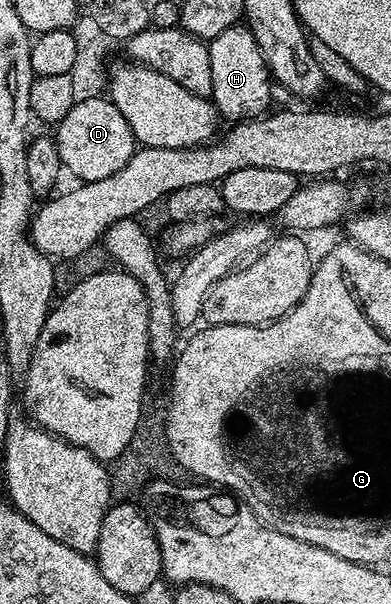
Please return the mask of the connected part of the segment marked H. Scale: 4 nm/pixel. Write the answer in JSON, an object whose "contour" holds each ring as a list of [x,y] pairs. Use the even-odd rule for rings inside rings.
{"contour":[[[239,25],[224,29],[224,33],[209,40],[208,46],[212,57],[212,102],[218,108],[219,116],[223,120],[245,121],[267,114],[272,76],[250,28]]]}

